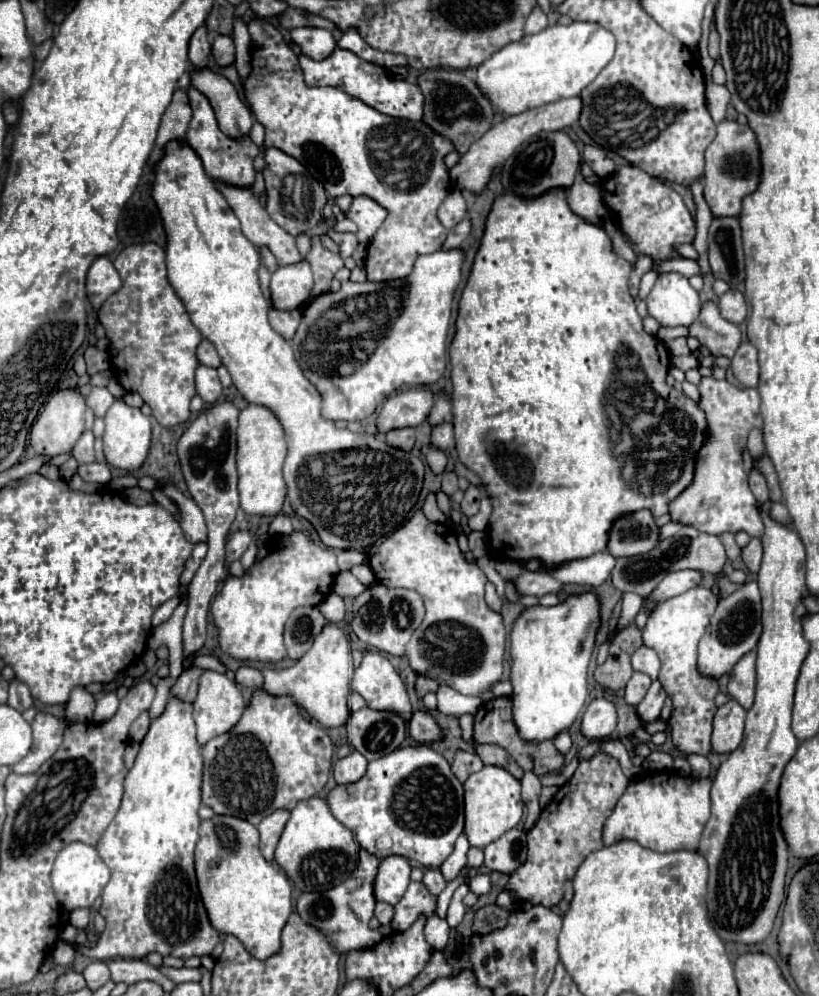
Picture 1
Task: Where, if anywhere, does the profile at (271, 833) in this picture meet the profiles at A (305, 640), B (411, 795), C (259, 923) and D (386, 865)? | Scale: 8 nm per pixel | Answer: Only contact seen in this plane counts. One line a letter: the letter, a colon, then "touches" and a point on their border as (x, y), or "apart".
A: apart
B: apart
C: touches (259, 847)
D: apart

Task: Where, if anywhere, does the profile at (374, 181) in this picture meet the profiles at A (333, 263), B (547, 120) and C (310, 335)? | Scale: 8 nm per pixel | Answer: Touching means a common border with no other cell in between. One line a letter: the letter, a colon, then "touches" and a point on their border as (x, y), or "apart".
A: apart
B: touches (450, 178)
C: touches (411, 269)

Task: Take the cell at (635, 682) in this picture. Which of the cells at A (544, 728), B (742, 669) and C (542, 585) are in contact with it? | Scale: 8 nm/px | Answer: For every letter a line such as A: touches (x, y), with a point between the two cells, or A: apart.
A: apart
B: apart
C: apart

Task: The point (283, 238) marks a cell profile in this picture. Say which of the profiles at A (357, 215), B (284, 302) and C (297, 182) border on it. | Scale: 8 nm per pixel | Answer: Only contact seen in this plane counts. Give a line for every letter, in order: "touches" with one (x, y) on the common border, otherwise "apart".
A: apart
B: touches (291, 264)
C: touches (277, 223)

